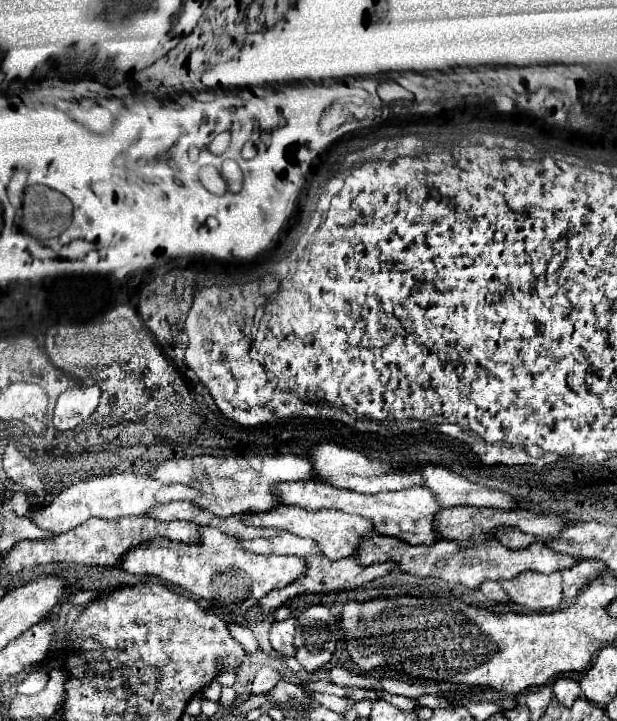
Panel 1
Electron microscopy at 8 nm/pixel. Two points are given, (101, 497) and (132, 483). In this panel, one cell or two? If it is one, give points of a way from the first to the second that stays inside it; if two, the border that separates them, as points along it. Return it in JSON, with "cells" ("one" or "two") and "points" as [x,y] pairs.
{"cells":"one","points":[[103,493]]}

